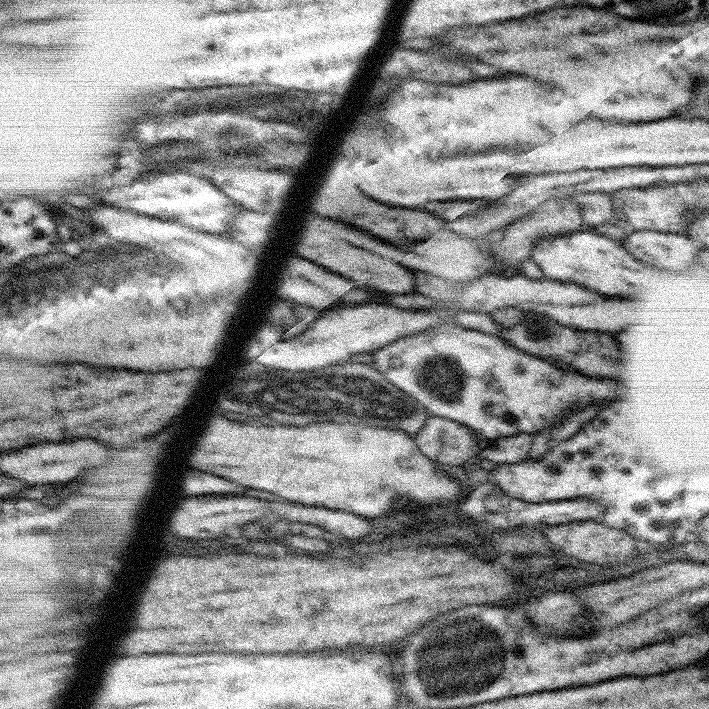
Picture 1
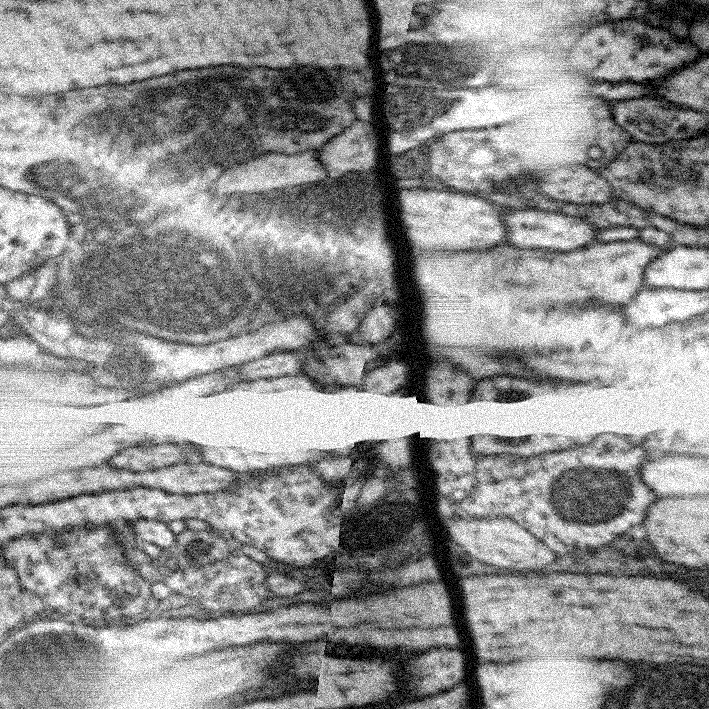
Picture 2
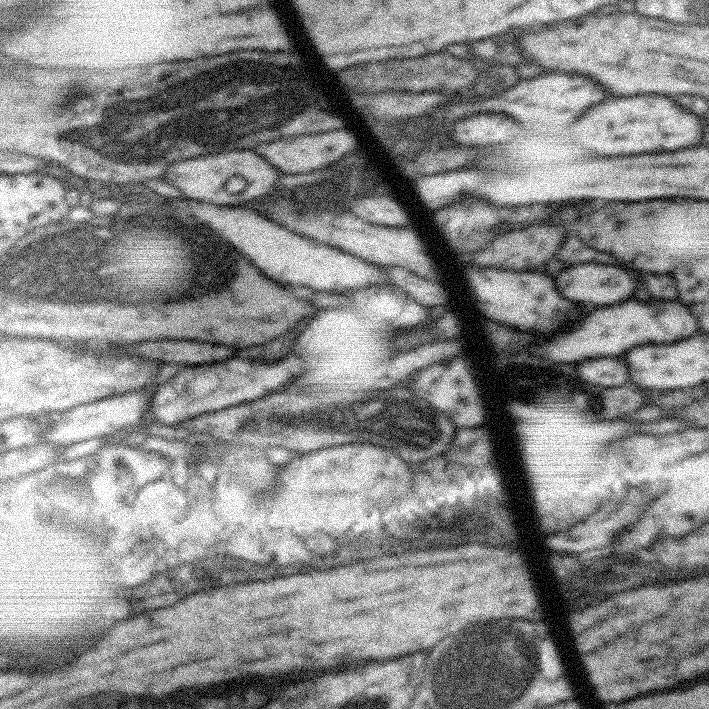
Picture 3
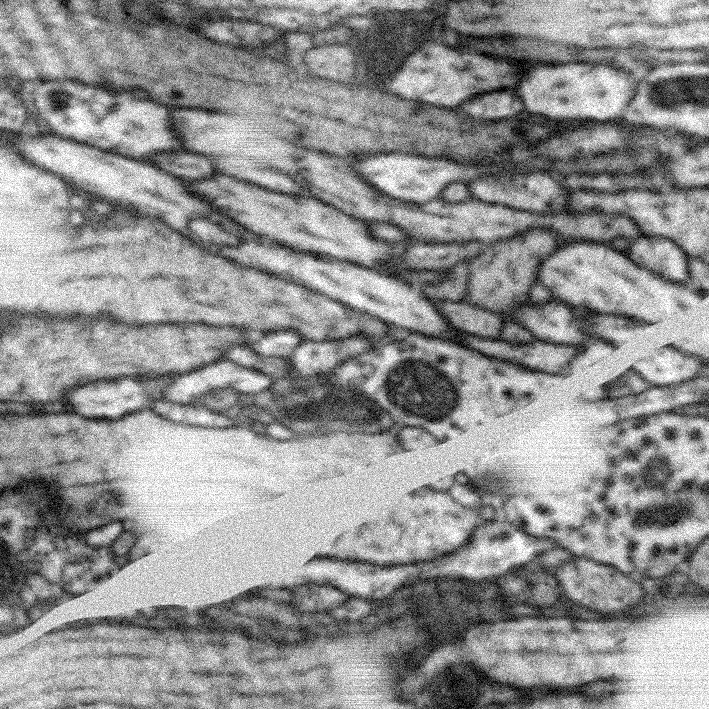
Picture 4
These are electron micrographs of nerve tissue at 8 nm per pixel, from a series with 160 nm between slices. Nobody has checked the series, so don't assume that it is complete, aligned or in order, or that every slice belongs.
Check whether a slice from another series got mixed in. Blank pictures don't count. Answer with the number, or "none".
none

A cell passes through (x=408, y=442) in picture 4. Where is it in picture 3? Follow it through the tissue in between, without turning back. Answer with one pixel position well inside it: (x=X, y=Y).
(x=478, y=447)

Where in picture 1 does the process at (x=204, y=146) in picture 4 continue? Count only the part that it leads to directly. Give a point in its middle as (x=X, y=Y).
(x=267, y=192)

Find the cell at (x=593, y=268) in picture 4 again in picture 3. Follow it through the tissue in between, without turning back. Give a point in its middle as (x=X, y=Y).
(x=525, y=300)

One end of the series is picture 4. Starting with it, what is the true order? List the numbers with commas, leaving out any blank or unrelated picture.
4, 1, 3, 2

